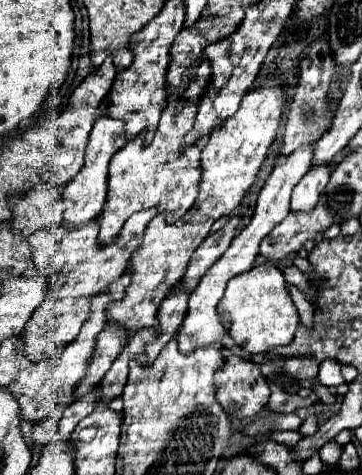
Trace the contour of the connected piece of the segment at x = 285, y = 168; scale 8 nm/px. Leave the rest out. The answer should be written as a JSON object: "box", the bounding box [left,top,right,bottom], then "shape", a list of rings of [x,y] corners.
{"box":[177,146,313,358],"shape":[[[307,146],[307,148],[301,148],[301,150],[295,150],[289,158],[285,158],[283,162],[279,162],[271,176],[267,178],[265,186],[261,188],[259,192],[259,198],[257,198],[257,206],[255,206],[255,212],[251,216],[251,222],[233,238],[231,246],[223,252],[223,256],[217,260],[217,264],[213,264],[205,276],[201,278],[201,282],[197,284],[197,288],[191,292],[191,298],[189,298],[189,312],[185,316],[185,322],[177,334],[177,346],[179,346],[179,352],[181,354],[191,354],[193,350],[197,348],[203,348],[203,346],[209,346],[209,344],[215,344],[215,342],[221,342],[225,348],[229,348],[233,354],[239,354],[243,358],[249,358],[247,352],[241,352],[239,348],[233,346],[233,340],[229,338],[229,334],[221,328],[221,322],[219,322],[219,316],[217,316],[217,304],[219,300],[223,298],[223,292],[225,292],[225,286],[227,282],[233,278],[233,276],[239,276],[247,270],[251,270],[253,266],[253,260],[255,256],[259,254],[259,244],[261,240],[289,214],[289,196],[291,196],[291,190],[295,188],[295,184],[307,174],[309,166],[311,166],[311,158],[313,158],[313,146]]]}

